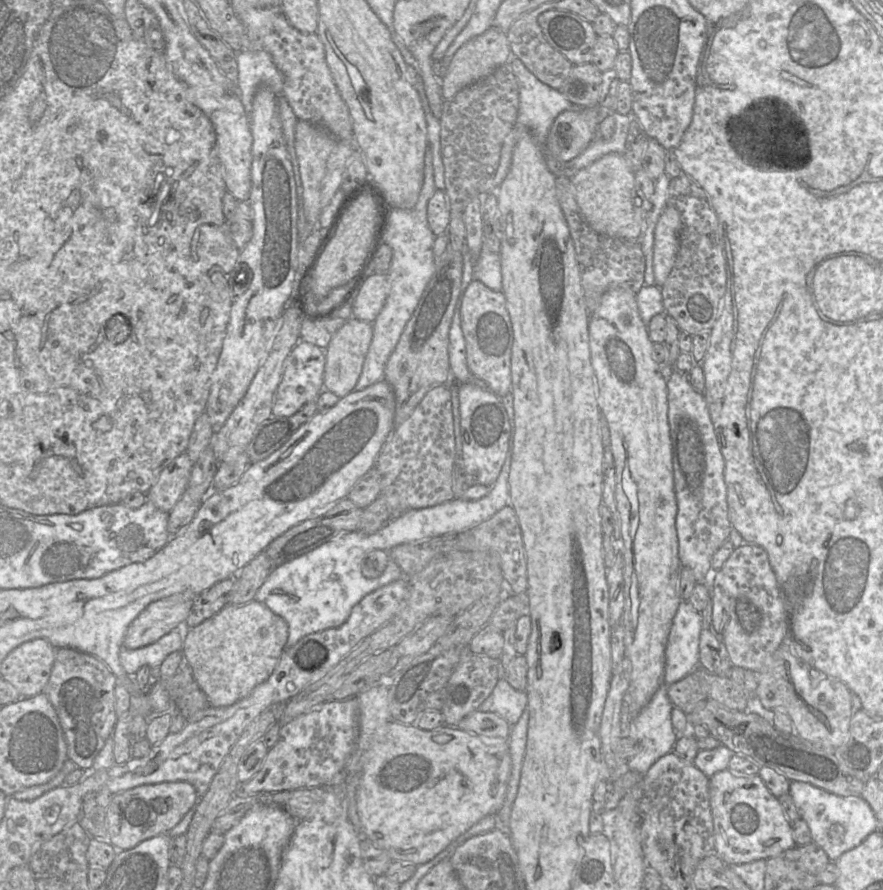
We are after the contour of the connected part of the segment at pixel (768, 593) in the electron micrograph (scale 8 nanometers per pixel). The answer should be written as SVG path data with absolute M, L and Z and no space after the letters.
M745 543L735 548L710 579L712 626L725 645L733 666L758 672L783 641L787 641L788 618L782 591L761 546Z

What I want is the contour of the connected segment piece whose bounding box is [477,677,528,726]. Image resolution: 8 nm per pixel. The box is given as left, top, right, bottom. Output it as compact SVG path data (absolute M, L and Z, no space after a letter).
M501 677L490 696L477 710L496 713L513 726L520 719L527 703L526 691L516 690Z

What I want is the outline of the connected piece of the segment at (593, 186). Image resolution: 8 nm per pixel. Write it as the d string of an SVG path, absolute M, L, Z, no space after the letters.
M610 153L571 177L575 199L586 223L595 232L627 241L638 241L645 232L641 206L635 205L634 174L623 154Z

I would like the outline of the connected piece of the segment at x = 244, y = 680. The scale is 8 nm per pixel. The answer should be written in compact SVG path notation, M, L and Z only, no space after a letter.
M253 599L243 605L227 604L214 616L190 628L184 636L181 653L209 705L225 707L245 698L257 685L268 679L285 649L288 633L285 619Z

